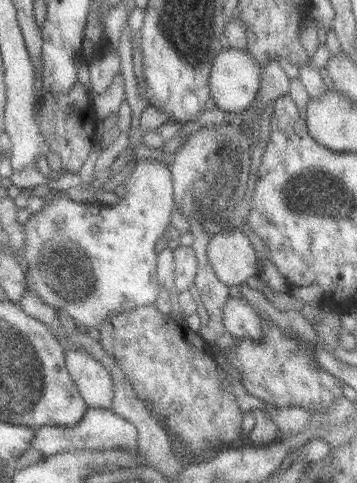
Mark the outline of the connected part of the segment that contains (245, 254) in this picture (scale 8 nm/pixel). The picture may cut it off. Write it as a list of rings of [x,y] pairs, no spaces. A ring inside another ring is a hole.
[[[240,229],[211,236],[206,244],[206,259],[215,277],[227,287],[243,286],[247,278],[260,275],[261,264]]]

